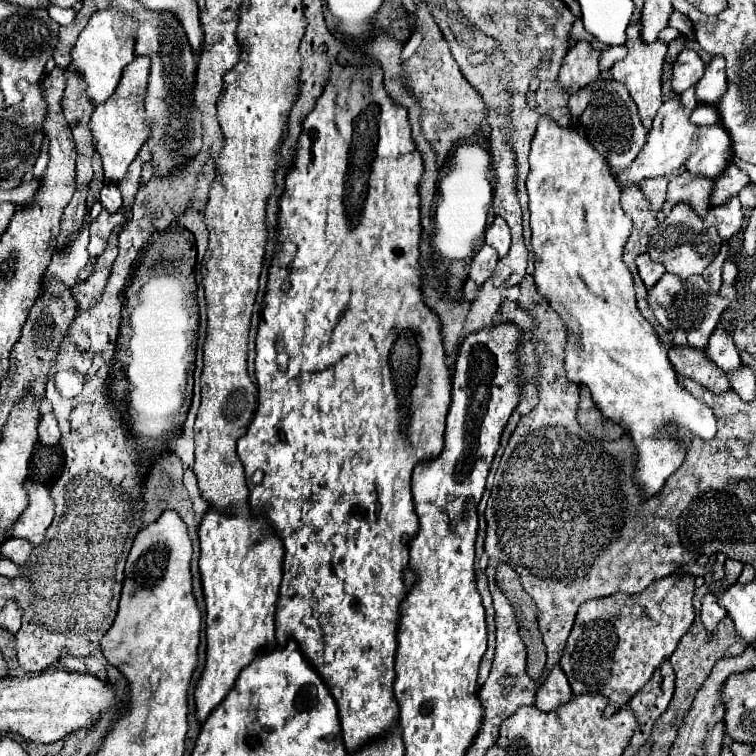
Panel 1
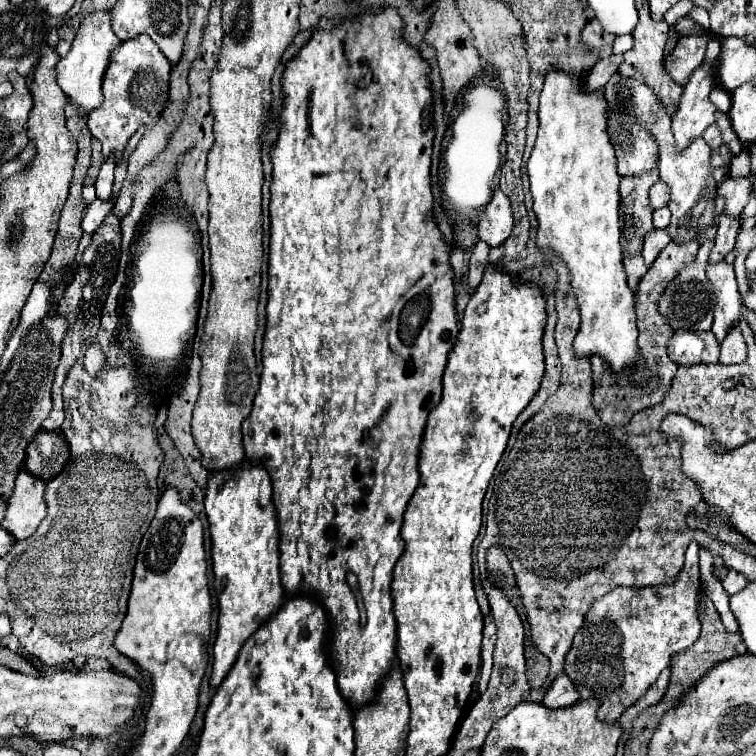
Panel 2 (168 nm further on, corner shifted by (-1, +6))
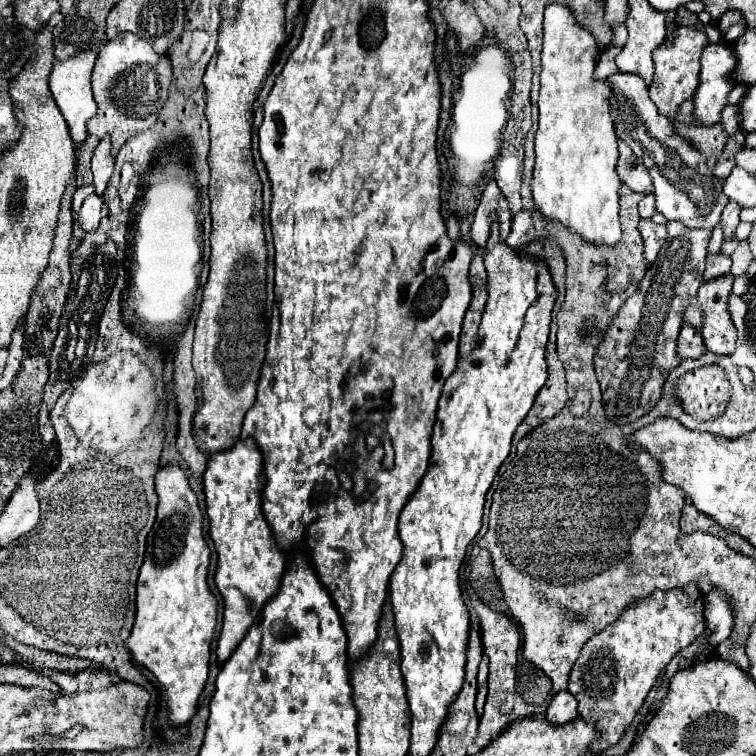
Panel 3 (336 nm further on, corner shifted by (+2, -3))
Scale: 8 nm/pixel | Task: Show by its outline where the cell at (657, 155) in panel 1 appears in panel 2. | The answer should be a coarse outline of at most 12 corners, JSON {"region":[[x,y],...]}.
{"region":[[691,73],[671,115],[679,151],[715,121],[715,75]]}

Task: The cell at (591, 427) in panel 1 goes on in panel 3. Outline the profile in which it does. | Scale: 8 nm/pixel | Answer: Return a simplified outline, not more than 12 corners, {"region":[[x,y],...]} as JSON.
{"region":[[712,232],[668,242],[594,356],[606,416],[638,420],[680,364]]}

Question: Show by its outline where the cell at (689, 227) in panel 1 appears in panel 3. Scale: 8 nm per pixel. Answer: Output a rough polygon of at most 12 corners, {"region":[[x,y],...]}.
{"region":[[616,72],[616,134],[644,160],[656,210],[712,230],[728,198],[636,74]]}

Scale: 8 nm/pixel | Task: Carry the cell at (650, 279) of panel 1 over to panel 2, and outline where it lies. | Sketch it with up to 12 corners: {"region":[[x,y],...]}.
{"region":[[653,229],[645,235],[645,267],[657,259],[667,247],[665,229]]}

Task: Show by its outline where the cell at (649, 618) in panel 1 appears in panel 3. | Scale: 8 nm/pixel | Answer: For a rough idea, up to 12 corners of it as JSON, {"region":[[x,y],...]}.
{"region":[[696,584],[656,590],[584,644],[568,690],[602,754],[704,628]]}

